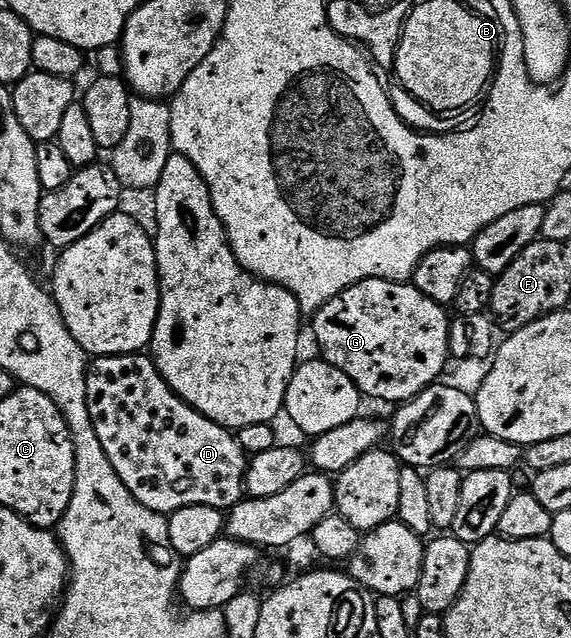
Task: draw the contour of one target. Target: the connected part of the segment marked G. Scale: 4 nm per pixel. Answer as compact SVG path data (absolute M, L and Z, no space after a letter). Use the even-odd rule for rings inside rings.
M381 278L362 280L346 288L330 300L311 319L316 342L320 345L319 357L334 368L346 372L354 380L365 399L377 398L380 402L403 404L416 398L437 381L436 378L450 362L449 311L434 300L422 296L418 288L408 282L387 282Z

